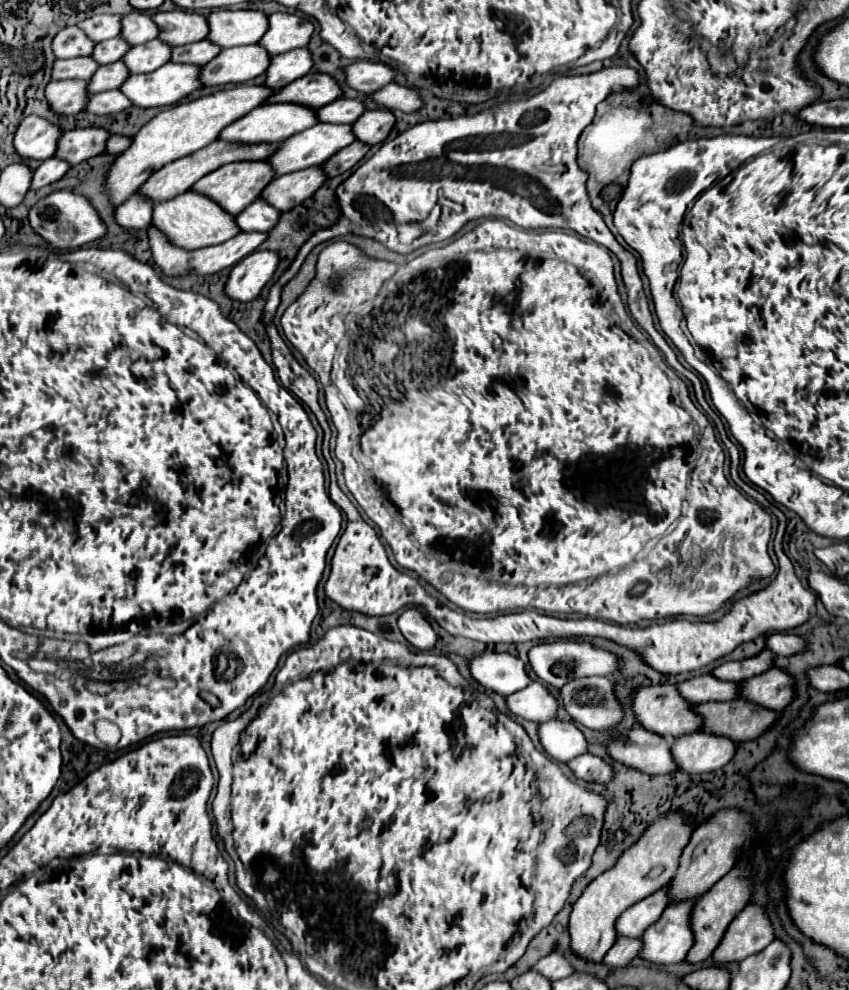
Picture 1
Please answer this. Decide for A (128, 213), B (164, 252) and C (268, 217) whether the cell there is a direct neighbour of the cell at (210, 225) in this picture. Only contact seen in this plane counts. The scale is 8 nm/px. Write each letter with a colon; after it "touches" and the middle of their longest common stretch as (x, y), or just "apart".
A: touches (151, 215)
B: touches (194, 248)
C: touches (235, 224)

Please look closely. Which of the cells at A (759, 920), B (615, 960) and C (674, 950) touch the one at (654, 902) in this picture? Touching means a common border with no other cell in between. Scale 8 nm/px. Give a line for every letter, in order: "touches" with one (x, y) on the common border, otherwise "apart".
A: apart
B: touches (629, 937)
C: touches (655, 921)

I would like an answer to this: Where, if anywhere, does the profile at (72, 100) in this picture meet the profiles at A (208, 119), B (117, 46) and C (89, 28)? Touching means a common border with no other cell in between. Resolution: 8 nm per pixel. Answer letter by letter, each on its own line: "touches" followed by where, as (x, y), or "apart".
A: apart
B: apart
C: apart

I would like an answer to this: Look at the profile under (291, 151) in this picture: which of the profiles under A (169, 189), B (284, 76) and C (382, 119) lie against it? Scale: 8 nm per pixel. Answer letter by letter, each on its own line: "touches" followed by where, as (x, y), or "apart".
A: touches (268, 152)
B: apart
C: touches (352, 132)

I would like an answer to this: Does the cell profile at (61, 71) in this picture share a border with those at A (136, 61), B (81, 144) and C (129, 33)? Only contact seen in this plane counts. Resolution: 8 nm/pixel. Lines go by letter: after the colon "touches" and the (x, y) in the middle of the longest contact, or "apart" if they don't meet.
A: apart
B: apart
C: apart

